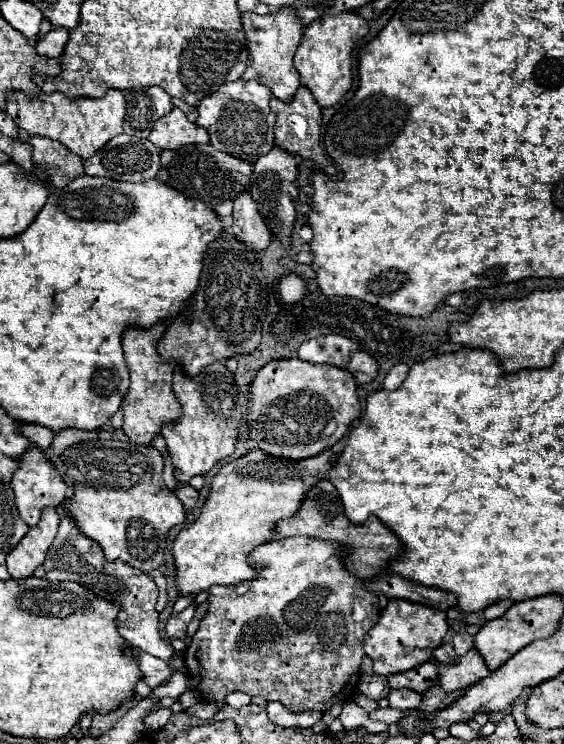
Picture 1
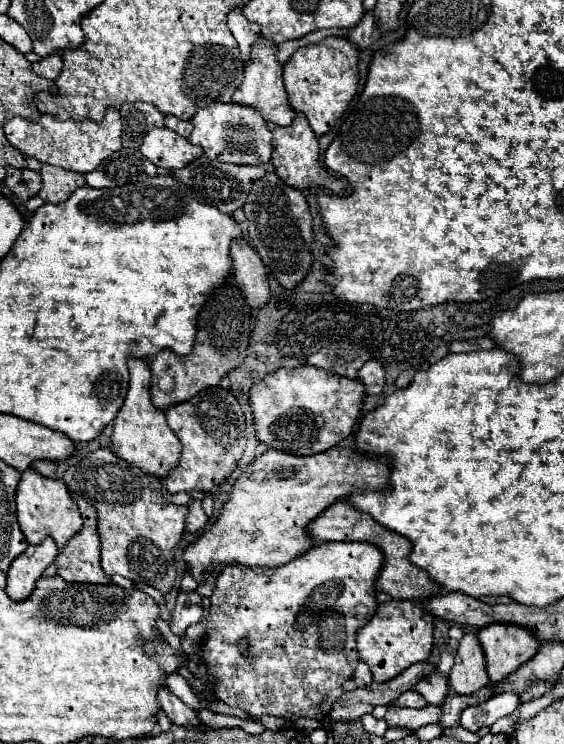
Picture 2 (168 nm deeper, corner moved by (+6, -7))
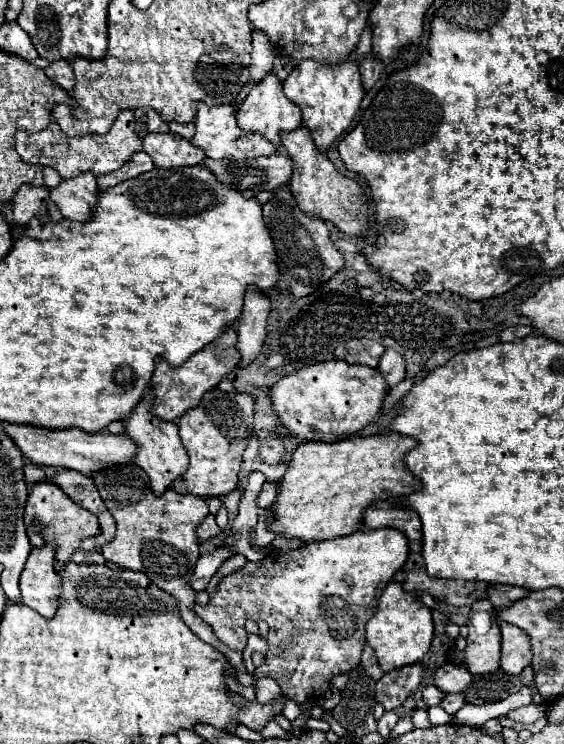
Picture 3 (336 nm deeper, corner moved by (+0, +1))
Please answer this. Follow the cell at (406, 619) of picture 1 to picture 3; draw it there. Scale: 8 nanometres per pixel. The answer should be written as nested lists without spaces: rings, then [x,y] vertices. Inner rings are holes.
[[[390,582],[384,588],[376,614],[366,622],[366,640],[374,648],[378,656],[378,664],[382,666],[384,672],[420,662],[420,658],[430,648],[432,634],[434,634],[434,624],[432,624],[430,608],[422,604],[416,592],[406,592],[398,582]]]

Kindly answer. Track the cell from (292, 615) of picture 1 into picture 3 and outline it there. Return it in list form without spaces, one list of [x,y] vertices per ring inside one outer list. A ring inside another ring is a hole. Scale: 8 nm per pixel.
[[[378,528],[378,530],[358,530],[350,536],[332,538],[328,542],[310,542],[298,550],[290,550],[280,560],[264,558],[254,564],[248,562],[242,570],[224,576],[210,596],[208,606],[194,606],[196,614],[208,622],[220,642],[224,642],[232,650],[244,650],[248,632],[244,624],[248,618],[264,620],[270,624],[268,632],[268,654],[266,662],[256,670],[256,678],[264,678],[270,674],[282,688],[282,692],[292,702],[316,700],[320,698],[334,674],[348,672],[360,662],[362,648],[366,644],[364,626],[368,618],[376,612],[378,600],[386,584],[392,576],[404,566],[408,558],[408,538],[404,532],[394,528]]]

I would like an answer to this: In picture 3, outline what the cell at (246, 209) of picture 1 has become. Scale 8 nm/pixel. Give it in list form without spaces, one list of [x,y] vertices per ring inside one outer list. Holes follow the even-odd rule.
[[[256,288],[246,292],[244,310],[238,320],[238,342],[236,350],[240,352],[238,368],[248,366],[252,362],[266,338],[266,320],[270,314],[270,300],[266,294],[256,292]]]

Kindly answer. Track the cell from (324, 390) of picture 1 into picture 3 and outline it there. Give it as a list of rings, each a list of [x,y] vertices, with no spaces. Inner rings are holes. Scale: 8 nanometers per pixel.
[[[328,360],[304,366],[298,372],[284,376],[272,386],[270,396],[280,422],[292,436],[302,440],[334,442],[358,432],[382,414],[388,384],[376,368]]]

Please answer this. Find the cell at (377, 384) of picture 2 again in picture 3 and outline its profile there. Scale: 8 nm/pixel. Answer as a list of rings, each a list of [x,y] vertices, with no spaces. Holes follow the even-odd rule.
[[[386,350],[386,352],[384,352],[378,370],[384,374],[384,378],[386,378],[386,382],[388,382],[390,388],[396,386],[398,382],[402,382],[402,380],[406,378],[406,362],[404,362],[404,358],[402,358],[398,352],[394,352],[394,350]]]

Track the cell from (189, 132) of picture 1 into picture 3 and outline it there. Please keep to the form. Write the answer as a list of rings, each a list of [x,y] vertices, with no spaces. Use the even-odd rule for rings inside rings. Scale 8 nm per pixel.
[[[148,134],[144,138],[144,152],[154,160],[156,168],[198,166],[206,156],[204,150],[192,146],[188,140],[168,134]]]

